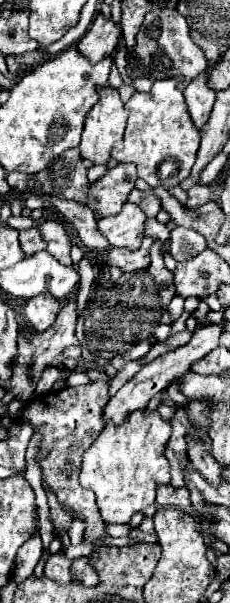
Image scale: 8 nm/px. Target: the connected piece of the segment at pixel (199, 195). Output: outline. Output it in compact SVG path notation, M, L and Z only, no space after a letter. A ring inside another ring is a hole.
M198 184L198 186L190 188L190 192L188 192L188 202L186 202L186 208L198 208L198 206L202 206L202 204L210 202L210 198L212 198L212 190L210 190L210 186Z

